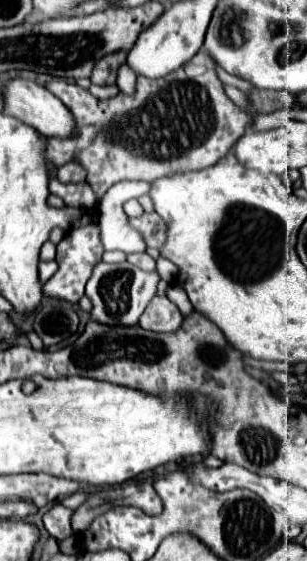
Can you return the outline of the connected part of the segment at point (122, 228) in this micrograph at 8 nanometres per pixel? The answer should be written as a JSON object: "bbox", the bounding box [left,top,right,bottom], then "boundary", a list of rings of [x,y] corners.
{"bbox":[99,181,149,253],"boundary":[[[121,181],[115,183],[99,203],[101,241],[105,249],[117,249],[123,253],[143,253],[147,249],[143,235],[129,225],[129,217],[123,211],[123,203],[149,193],[147,181]]]}

